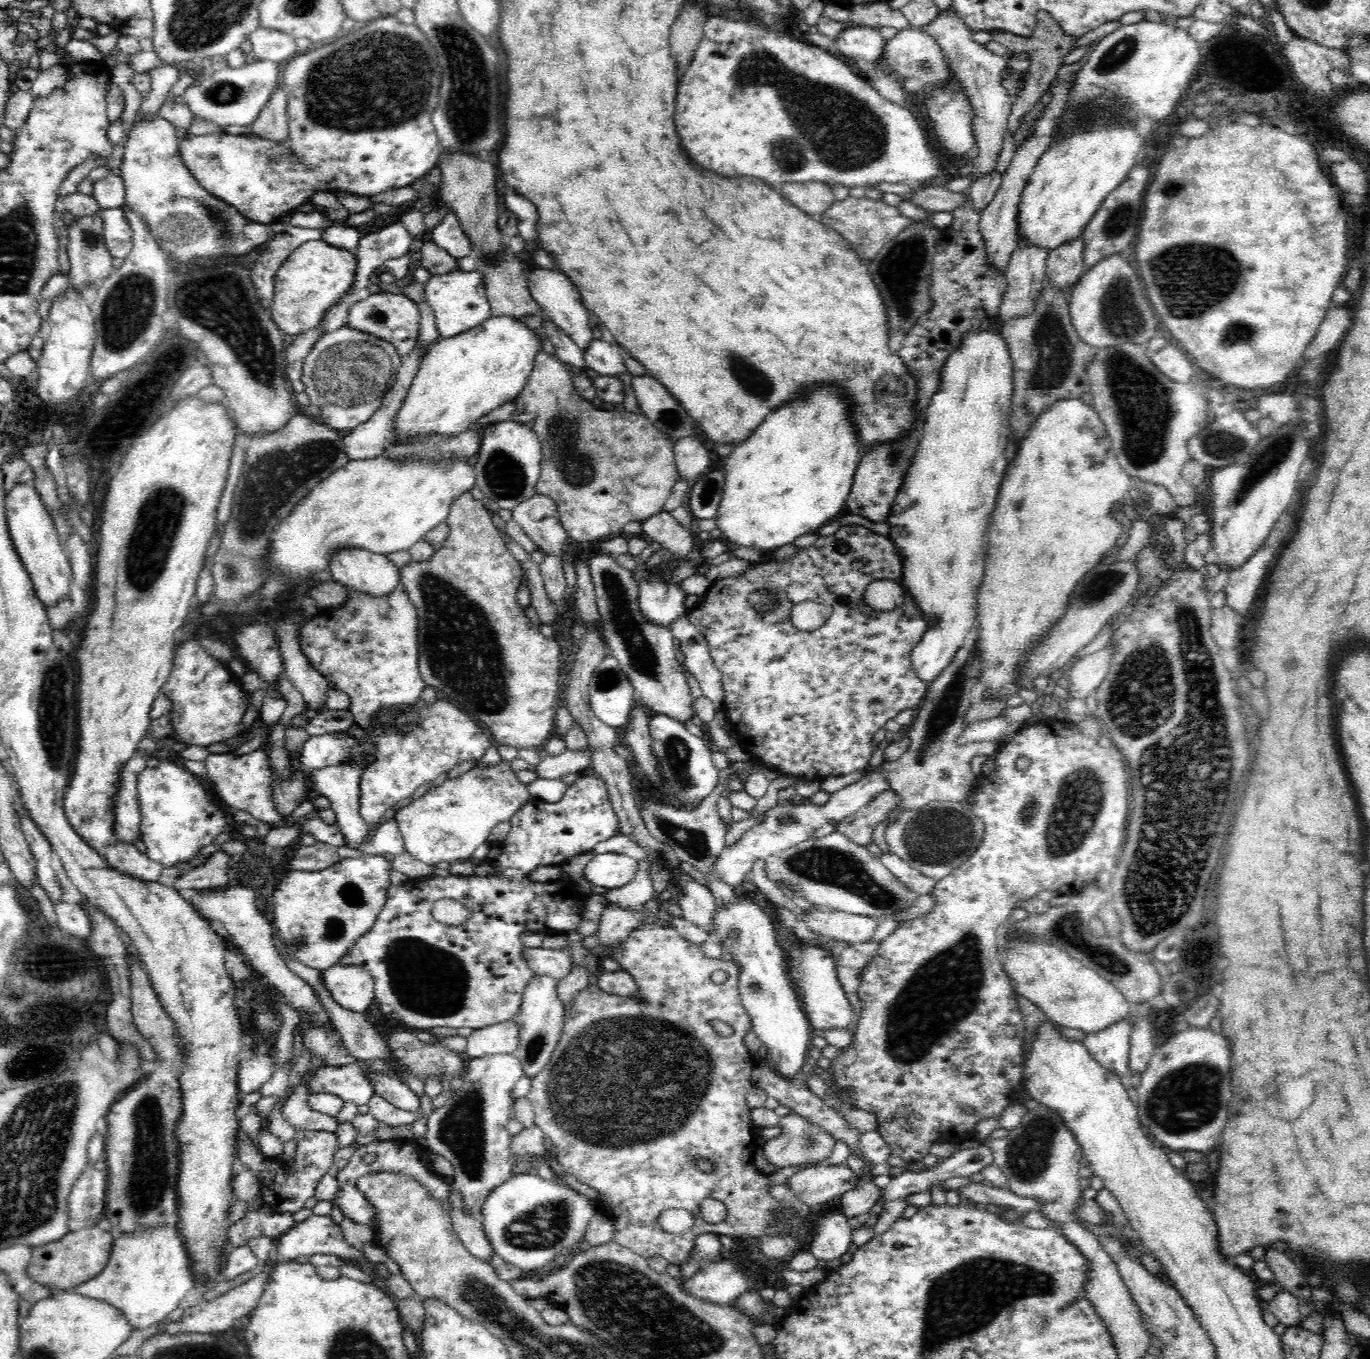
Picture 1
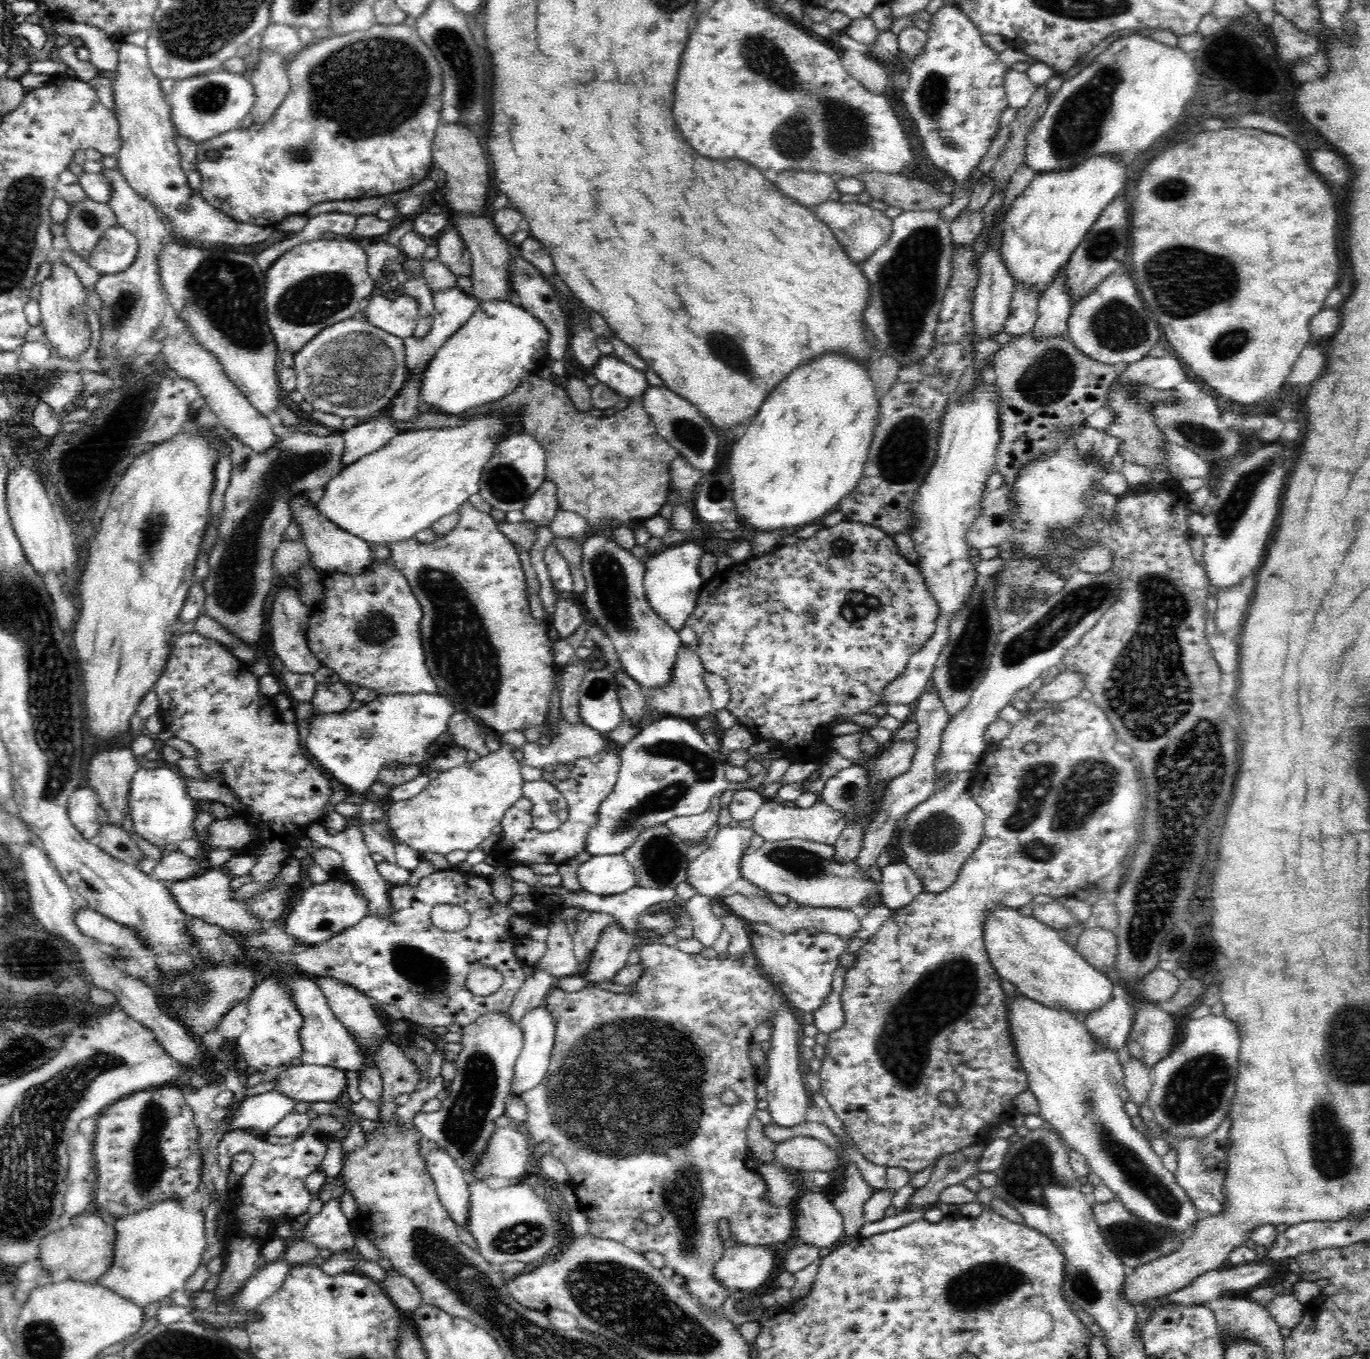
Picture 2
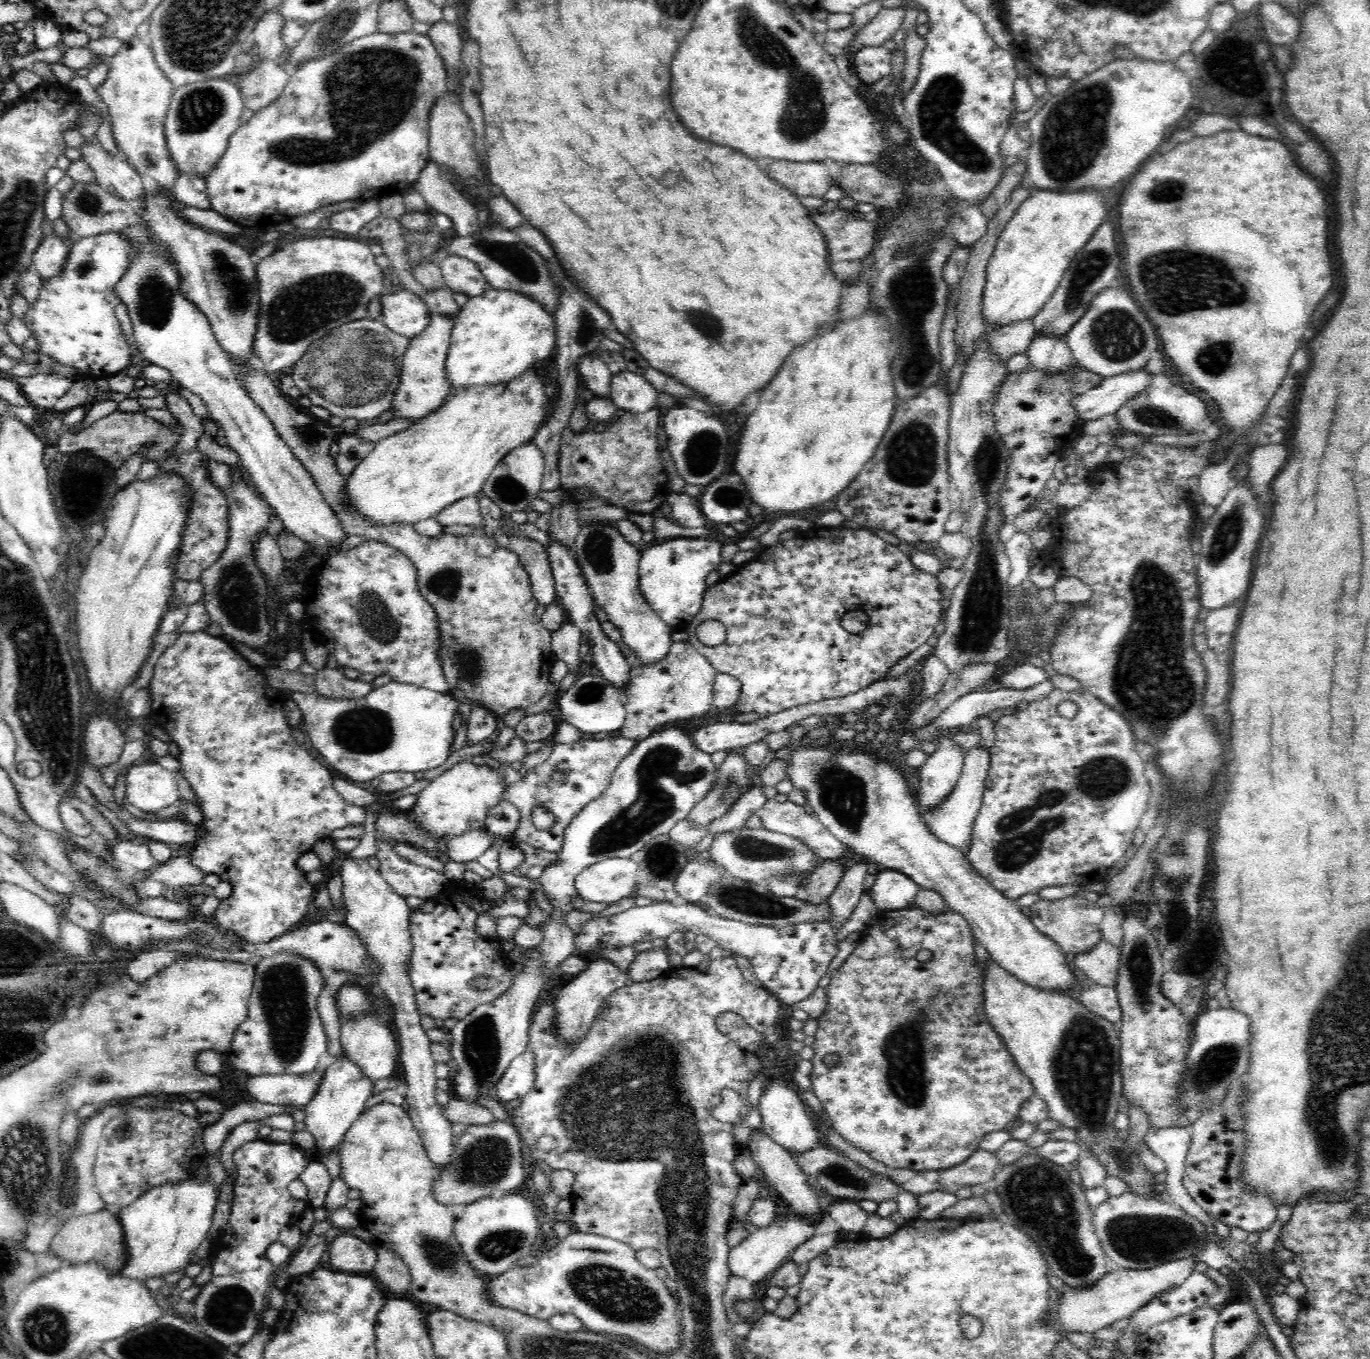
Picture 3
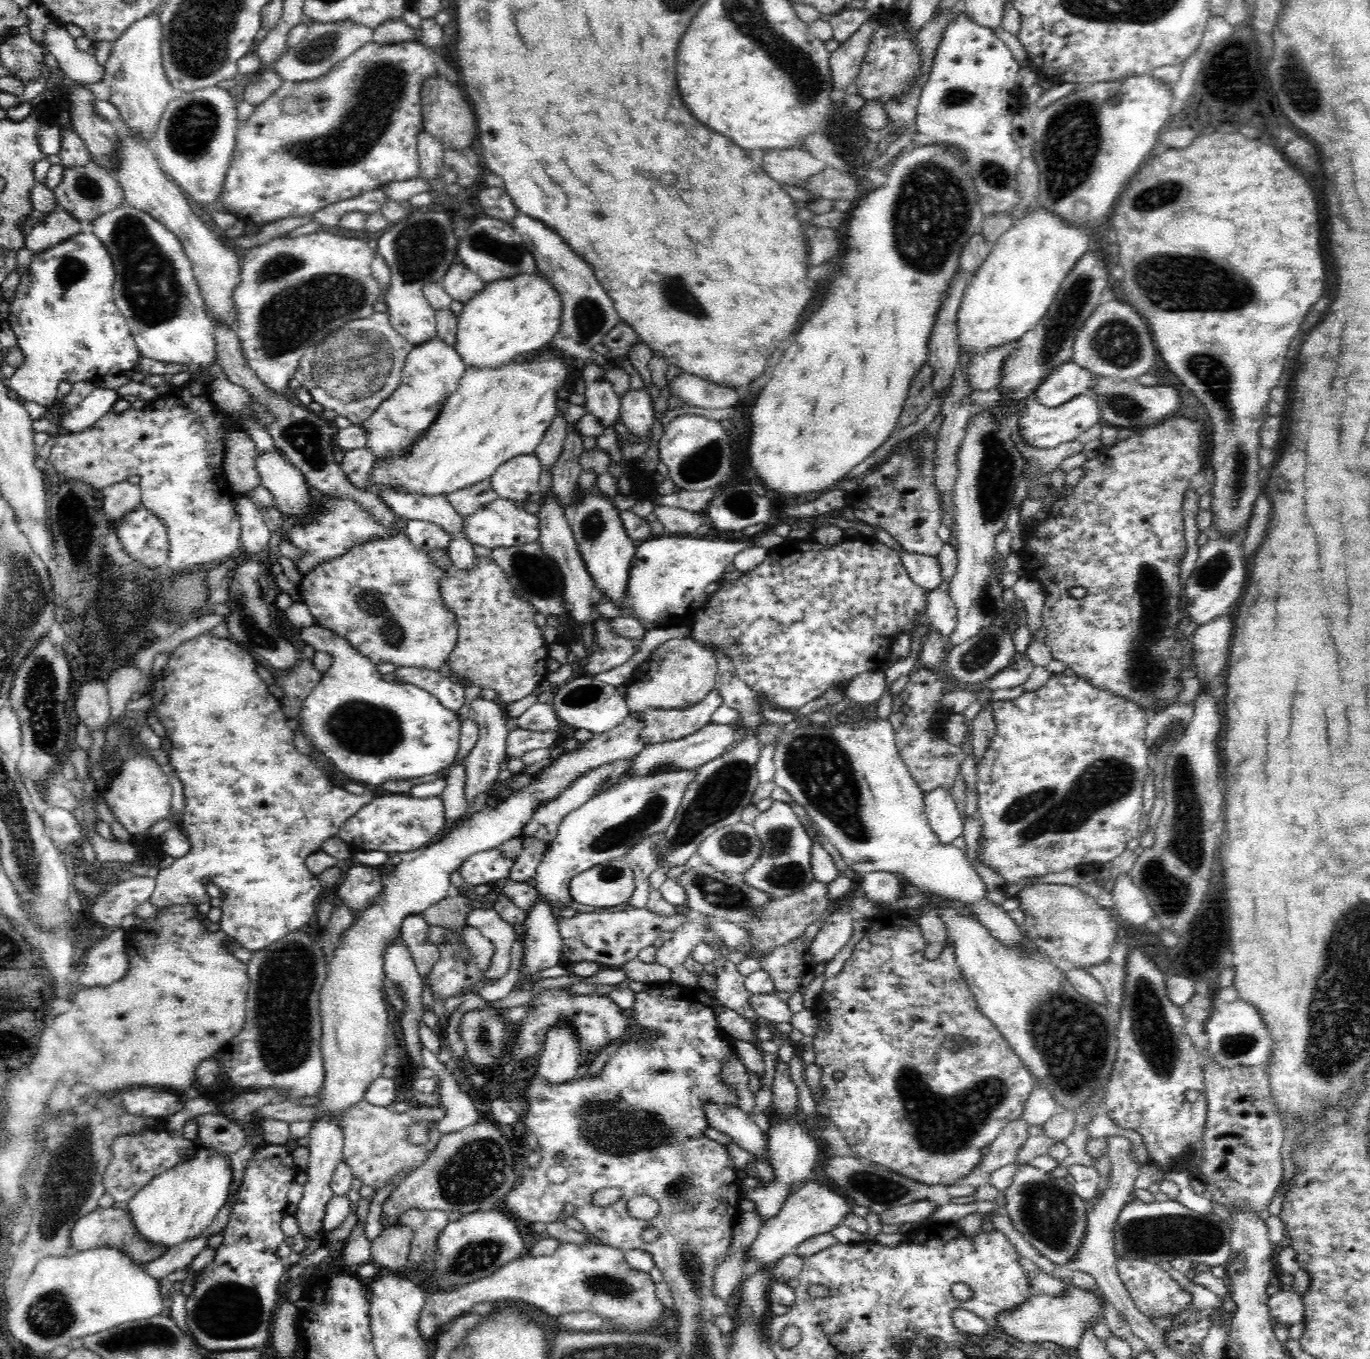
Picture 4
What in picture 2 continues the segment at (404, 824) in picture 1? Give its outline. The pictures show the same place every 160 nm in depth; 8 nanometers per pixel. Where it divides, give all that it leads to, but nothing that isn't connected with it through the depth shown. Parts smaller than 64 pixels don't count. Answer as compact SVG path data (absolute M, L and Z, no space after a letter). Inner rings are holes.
M501 742L501 748L488 756L480 757L475 762L466 762L452 770L439 772L437 778L414 797L397 801L385 806L386 822L394 833L394 838L417 850L422 854L450 854L454 850L476 850L488 836L492 836L492 828L501 824L505 812L523 798L522 784L524 779L520 774L521 765L514 752L516 748Z

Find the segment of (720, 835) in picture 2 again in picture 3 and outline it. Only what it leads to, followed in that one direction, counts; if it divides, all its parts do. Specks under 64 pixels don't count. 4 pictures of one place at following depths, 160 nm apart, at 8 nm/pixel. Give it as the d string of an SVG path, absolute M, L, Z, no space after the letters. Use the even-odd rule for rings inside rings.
M691 860L674 880L674 888L680 898L688 903L702 901L716 880L724 878L726 870L711 860L706 863Z

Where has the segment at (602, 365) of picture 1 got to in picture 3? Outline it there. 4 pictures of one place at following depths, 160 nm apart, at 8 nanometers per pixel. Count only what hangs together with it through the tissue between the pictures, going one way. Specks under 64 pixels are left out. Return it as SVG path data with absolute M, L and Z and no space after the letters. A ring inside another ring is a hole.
M626 369L612 375L609 396L620 412L642 413L658 406L656 391L644 375Z

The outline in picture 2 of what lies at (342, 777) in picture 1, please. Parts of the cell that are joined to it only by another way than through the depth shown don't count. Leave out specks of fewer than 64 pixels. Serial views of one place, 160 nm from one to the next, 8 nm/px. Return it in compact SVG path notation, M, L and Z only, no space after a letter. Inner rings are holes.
M352 814L351 816L346 816L346 827L342 831L338 831L335 834L328 834L326 828L320 823L316 822L310 825L306 831L307 837L309 837L314 844L313 847L326 846L328 848L333 848L337 850L343 858L343 868L344 873L348 875L348 878L358 889L361 894L369 901L368 903L368 915L380 915L387 919L391 917L393 910L391 910L390 897L388 897L388 890L392 887L388 881L378 873L376 869L377 862L372 858L372 853L364 841L364 833L360 829L361 814Z

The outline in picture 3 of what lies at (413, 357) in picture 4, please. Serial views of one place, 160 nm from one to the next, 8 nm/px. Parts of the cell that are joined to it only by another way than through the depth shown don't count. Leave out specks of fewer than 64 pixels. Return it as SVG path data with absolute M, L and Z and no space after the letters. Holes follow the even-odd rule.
M431 315L427 327L411 338L410 344L403 354L403 367L401 368L400 386L394 394L394 419L422 420L430 413L437 412L451 396L453 386L446 378L444 367L450 346L452 326L457 316Z

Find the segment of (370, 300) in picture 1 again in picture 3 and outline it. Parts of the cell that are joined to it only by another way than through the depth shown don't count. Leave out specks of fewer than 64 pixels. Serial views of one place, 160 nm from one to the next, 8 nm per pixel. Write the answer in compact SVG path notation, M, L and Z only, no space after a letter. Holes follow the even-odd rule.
M409 290L396 291L393 294L387 293L387 291L380 297L381 300L381 315L382 322L394 332L401 334L402 336L408 336L412 338L417 334L420 334L431 320L429 314L429 307L424 298L417 296Z

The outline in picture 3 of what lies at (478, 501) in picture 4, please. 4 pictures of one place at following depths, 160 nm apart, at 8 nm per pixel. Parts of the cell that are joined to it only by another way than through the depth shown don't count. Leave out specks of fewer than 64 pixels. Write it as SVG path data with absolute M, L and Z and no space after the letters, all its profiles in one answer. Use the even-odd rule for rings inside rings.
M474 494L448 505L448 508L440 510L435 516L436 522L442 527L456 526L456 524L466 524L472 528L484 527L485 522L480 512L478 500L477 494Z

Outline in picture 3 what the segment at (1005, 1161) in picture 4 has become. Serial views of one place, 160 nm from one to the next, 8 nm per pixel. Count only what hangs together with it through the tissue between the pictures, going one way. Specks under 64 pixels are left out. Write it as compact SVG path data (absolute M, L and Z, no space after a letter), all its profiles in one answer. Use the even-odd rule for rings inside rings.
M979 1148L964 1162L960 1162L952 1168L946 1168L946 1170L938 1170L937 1183L949 1189L974 1184L991 1186L996 1172L1000 1172L1002 1167L996 1159L996 1154Z

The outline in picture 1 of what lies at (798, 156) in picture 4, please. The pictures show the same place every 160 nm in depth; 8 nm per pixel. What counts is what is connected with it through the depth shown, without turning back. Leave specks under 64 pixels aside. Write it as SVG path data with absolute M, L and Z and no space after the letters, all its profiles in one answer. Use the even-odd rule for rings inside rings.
M784 182L778 192L793 206L818 221L821 220L822 214L836 202L832 187L824 182Z

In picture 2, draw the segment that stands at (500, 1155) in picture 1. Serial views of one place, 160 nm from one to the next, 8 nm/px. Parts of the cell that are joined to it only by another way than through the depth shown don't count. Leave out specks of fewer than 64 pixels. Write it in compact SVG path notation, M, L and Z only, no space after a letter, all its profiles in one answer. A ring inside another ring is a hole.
M506 1010L482 1014L474 1024L462 1027L455 1039L460 1042L461 1050L453 1060L455 1076L449 1082L450 1096L442 1101L438 1111L417 1112L414 1125L420 1135L456 1161L464 1177L470 1178L496 1133L495 1122L505 1116L507 1102L512 1097L512 1080L523 1047L523 1034L519 1024L507 1018Z

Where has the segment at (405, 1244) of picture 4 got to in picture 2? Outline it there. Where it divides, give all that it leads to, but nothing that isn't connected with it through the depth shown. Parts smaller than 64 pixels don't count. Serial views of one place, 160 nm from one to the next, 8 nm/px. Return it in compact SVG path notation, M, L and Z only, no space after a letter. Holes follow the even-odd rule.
M386 1264L388 1278L380 1285L392 1302L406 1317L410 1317L416 1308L422 1306L422 1295L416 1285L407 1276L398 1274L391 1266Z

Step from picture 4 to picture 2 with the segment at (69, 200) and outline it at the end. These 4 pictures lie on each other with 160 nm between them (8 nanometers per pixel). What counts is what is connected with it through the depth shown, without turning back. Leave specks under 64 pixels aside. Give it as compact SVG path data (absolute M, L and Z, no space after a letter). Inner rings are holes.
M87 198L71 208L66 220L65 235L69 248L90 264L92 252L110 227L118 225L112 208Z

